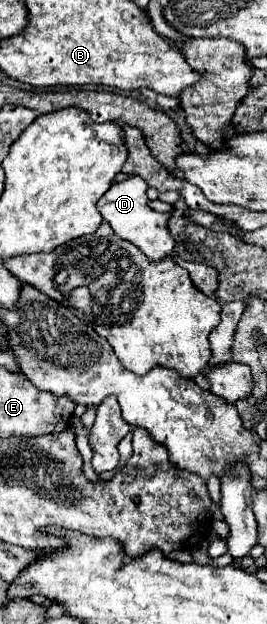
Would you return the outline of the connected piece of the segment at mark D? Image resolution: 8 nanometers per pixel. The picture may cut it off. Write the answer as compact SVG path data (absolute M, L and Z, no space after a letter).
M131 176L119 184L113 184L103 194L103 198L97 202L97 210L103 216L103 220L111 224L113 232L119 238L135 244L151 262L159 262L159 260L171 256L173 248L175 248L175 240L167 230L167 222L171 216L151 210L147 206L149 198L145 192L147 192L147 182L143 182L143 178L139 178L139 176Z

